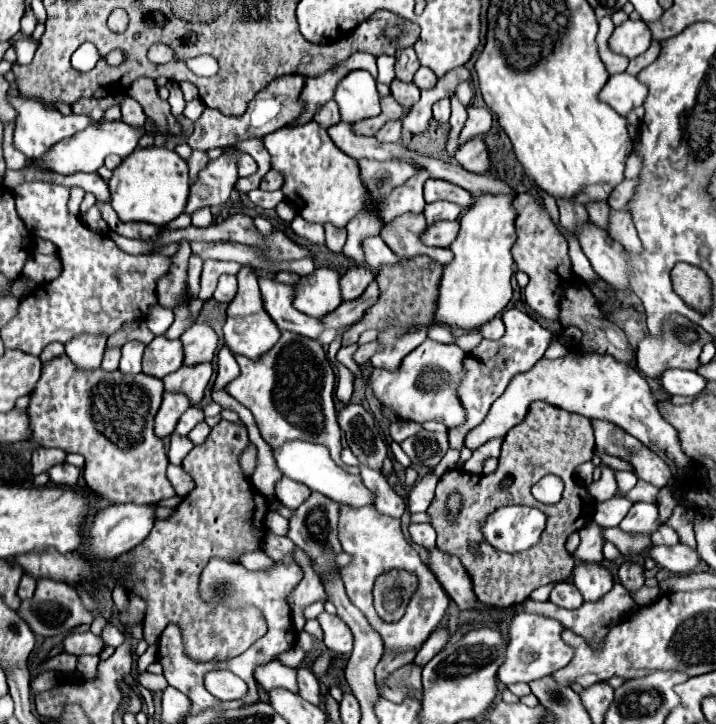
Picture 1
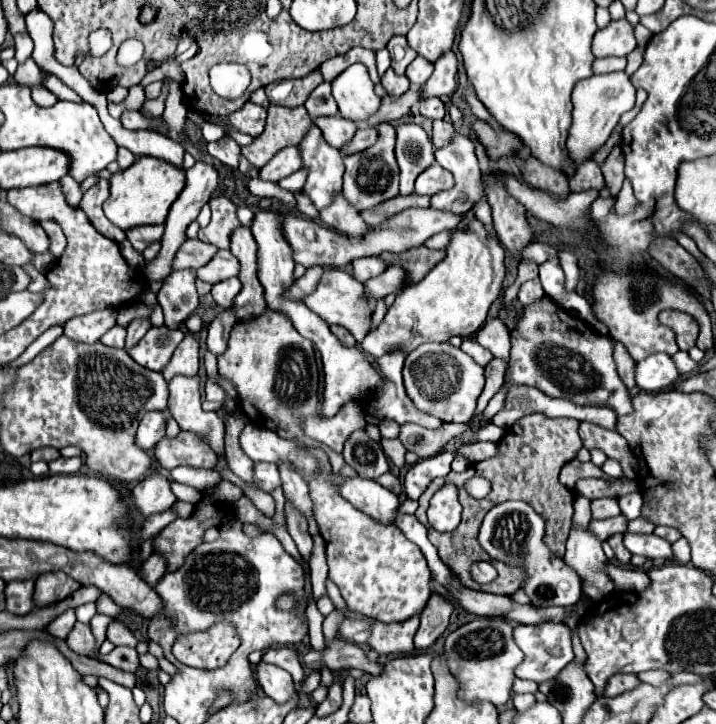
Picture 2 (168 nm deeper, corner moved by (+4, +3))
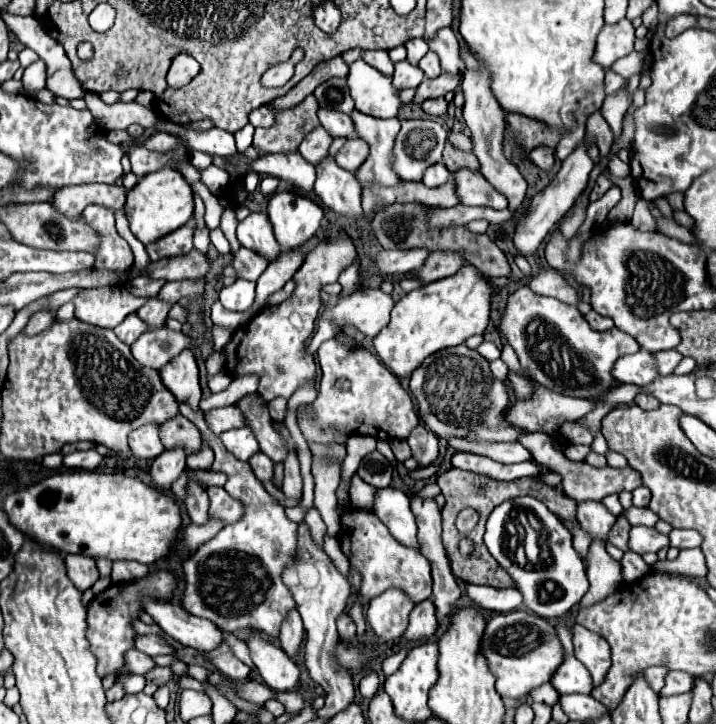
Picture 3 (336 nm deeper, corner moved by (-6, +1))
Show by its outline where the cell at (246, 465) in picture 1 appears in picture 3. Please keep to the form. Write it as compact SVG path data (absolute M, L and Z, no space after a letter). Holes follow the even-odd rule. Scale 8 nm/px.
M236 405L208 411L206 421L208 421L208 425L212 425L212 429L216 429L216 435L220 435L222 431L230 431L230 429L248 425L244 413Z

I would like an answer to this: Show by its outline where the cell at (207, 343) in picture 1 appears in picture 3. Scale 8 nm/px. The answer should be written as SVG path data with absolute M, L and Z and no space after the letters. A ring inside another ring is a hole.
M184 349L168 365L164 365L160 369L160 377L178 401L188 401L190 407L198 409L202 389L198 381L198 363L190 349Z

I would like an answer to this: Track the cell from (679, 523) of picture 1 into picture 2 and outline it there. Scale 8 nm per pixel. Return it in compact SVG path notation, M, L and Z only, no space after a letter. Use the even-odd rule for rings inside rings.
M684 537L678 539L678 541L672 545L672 553L674 553L674 561L686 565L686 563L690 561L690 545L688 545L688 541L686 541Z

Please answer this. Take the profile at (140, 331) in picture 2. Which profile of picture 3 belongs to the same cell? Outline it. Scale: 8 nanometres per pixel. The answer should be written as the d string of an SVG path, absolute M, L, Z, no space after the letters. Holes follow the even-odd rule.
M150 297L148 303L144 307L140 307L136 313L138 313L138 317L144 319L144 323L148 323L148 329L152 331L152 329L164 327L168 311L170 311L168 303L162 303L156 297Z

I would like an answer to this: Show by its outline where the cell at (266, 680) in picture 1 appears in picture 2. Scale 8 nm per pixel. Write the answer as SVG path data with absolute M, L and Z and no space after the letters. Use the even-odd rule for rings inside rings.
M278 647L278 649L268 649L262 657L268 663L280 665L282 669L286 669L288 673L292 673L294 683L300 683L304 679L304 669L302 663L298 659L298 651L294 647Z

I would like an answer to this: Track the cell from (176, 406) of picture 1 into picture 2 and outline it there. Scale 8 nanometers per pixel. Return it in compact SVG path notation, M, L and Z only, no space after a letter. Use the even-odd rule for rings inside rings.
M146 413L136 431L136 447L150 451L166 435L166 413Z

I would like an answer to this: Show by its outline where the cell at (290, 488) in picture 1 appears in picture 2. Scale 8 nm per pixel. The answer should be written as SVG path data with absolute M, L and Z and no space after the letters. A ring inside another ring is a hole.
M256 461L254 463L254 485L258 489L264 489L266 493L276 489L280 485L280 475L276 473L276 465L274 463Z

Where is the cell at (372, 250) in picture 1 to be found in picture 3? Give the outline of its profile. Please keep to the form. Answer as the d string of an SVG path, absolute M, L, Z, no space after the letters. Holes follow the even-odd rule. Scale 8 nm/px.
M322 159L322 163L316 167L316 173L318 173L318 179L316 179L314 191L316 191L320 203L326 209L330 209L336 215L346 217L346 219L352 219L352 217L360 217L362 215L362 187L358 185L358 179L356 179L354 173L344 171L332 159Z

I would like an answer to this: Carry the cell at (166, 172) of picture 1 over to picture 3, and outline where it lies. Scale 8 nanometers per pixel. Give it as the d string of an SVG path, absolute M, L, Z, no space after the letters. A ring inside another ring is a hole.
M164 167L162 171L154 171L150 175L144 175L128 191L124 211L126 211L128 223L130 223L130 231L144 245L148 245L150 241L156 241L158 237L164 237L166 233L170 233L170 231L182 227L184 223L188 223L188 219L192 217L192 211L194 211L192 189L176 169Z

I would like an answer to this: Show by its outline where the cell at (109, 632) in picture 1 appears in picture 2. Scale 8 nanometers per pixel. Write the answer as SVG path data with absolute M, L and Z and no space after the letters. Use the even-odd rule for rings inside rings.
M114 621L114 623L110 623L106 637L108 637L108 641L112 641L114 645L128 645L128 647L136 647L138 641L140 641L124 621Z

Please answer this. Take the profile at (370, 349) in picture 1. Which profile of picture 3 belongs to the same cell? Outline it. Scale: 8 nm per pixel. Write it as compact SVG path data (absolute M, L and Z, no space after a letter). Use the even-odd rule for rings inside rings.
M464 265L458 273L452 277L446 277L442 281L428 283L420 289L414 289L406 293L400 301L396 301L392 309L392 319L386 329L382 329L376 339L374 339L374 349L380 357L380 361L396 375L396 377L410 377L412 371L432 353L444 349L444 347L454 347L464 343L472 335L482 335L484 329L488 327L490 321L490 299L492 299L492 287L490 281L478 273L474 265Z

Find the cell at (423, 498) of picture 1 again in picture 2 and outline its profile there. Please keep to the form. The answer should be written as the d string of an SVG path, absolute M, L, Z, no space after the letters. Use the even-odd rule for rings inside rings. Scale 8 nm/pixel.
M442 451L434 457L420 459L416 465L412 465L404 479L404 489L408 499L418 499L432 479L448 475L452 459L454 459L454 451Z

